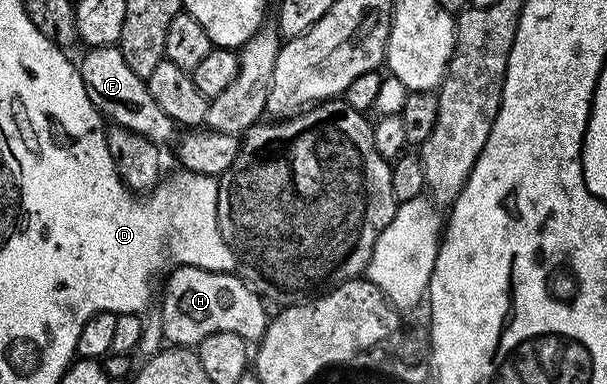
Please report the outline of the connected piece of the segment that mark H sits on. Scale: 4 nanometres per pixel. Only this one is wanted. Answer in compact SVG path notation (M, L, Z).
M182 265L176 266L174 270L175 272L168 277L167 284L163 287L163 300L157 304L163 326L163 338L168 344L194 348L205 337L209 337L209 333L219 332L237 333L248 341L262 339L269 322L269 314L267 315L262 301L259 300L260 292L253 289L252 284L244 281L238 274L229 271L210 271Z

